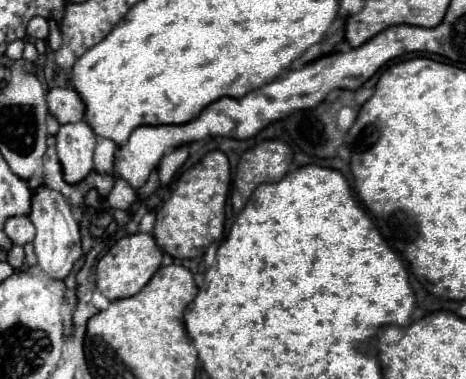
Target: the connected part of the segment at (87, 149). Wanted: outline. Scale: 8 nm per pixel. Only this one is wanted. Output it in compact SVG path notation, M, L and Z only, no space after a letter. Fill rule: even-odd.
M86 121L62 125L56 135L56 153L62 165L62 175L68 185L82 183L92 167L96 135Z

